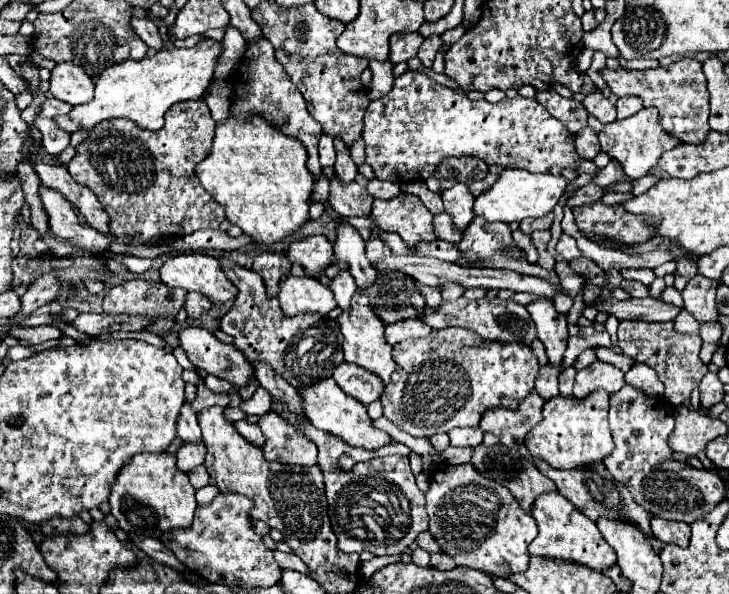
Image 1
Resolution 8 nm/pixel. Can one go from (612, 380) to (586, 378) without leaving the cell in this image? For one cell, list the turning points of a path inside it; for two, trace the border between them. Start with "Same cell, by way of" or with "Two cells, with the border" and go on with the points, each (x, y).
Same cell, by way of (599, 380)

